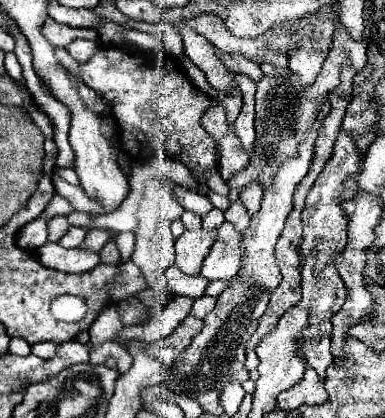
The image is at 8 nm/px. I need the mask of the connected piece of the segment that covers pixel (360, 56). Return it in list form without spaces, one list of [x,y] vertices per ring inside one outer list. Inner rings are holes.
[[[337,25],[329,55],[321,67],[321,75],[317,75],[317,81],[307,91],[301,89],[301,81],[297,81],[295,73],[283,75],[283,77],[261,77],[255,93],[255,133],[257,133],[255,145],[261,145],[261,143],[267,145],[267,151],[259,151],[259,153],[253,151],[251,167],[233,175],[227,181],[229,187],[243,191],[251,181],[257,181],[265,193],[265,185],[273,181],[273,173],[277,173],[277,169],[285,163],[285,157],[297,157],[297,145],[301,145],[301,137],[305,137],[305,129],[313,125],[313,113],[317,113],[317,101],[321,101],[325,93],[331,93],[339,85],[339,67],[345,61],[351,61],[356,72],[361,70],[367,61],[367,45],[365,41],[363,43],[353,41],[347,35],[347,31]]]

